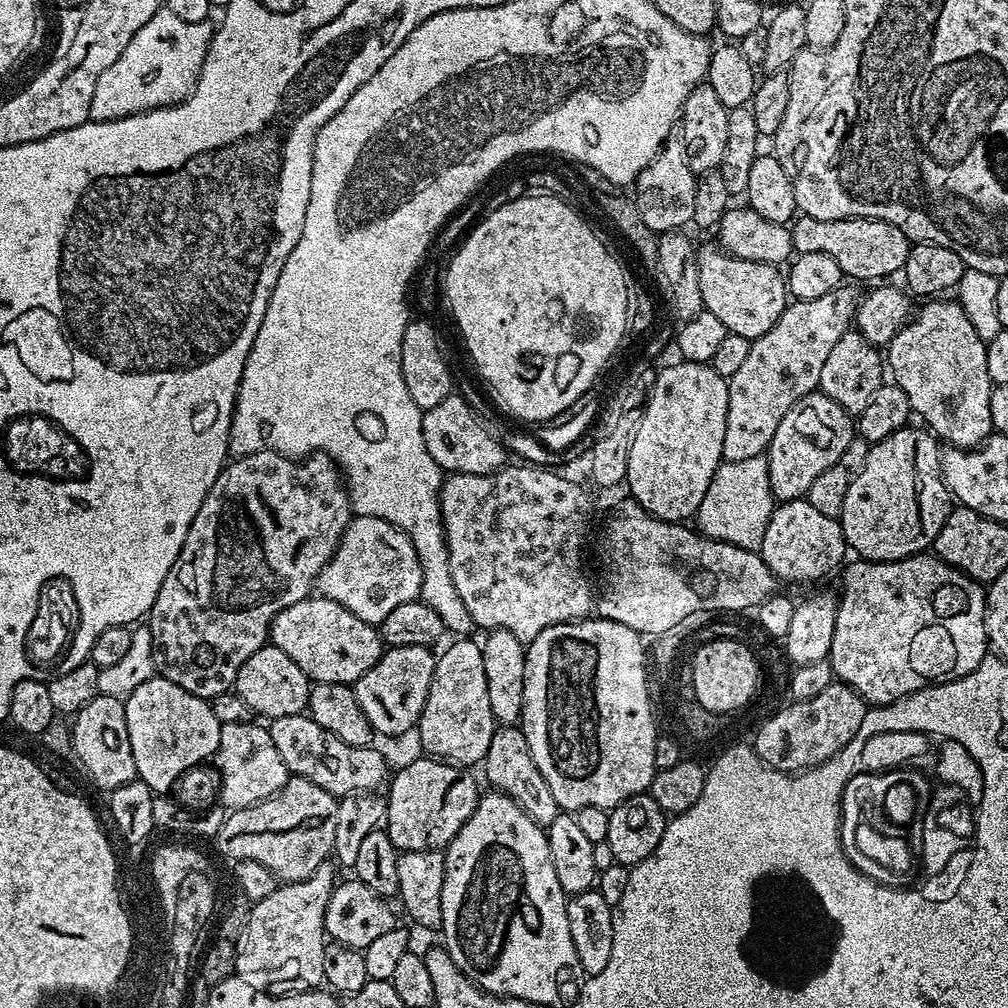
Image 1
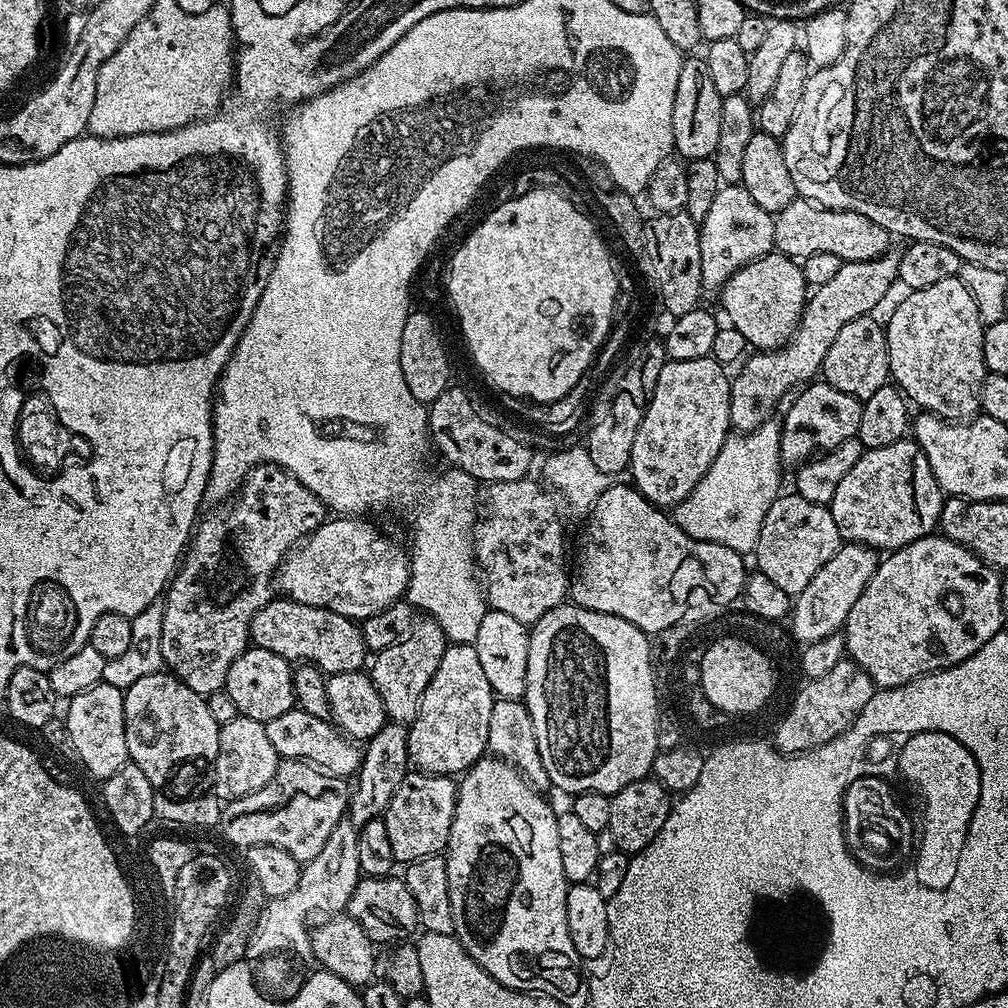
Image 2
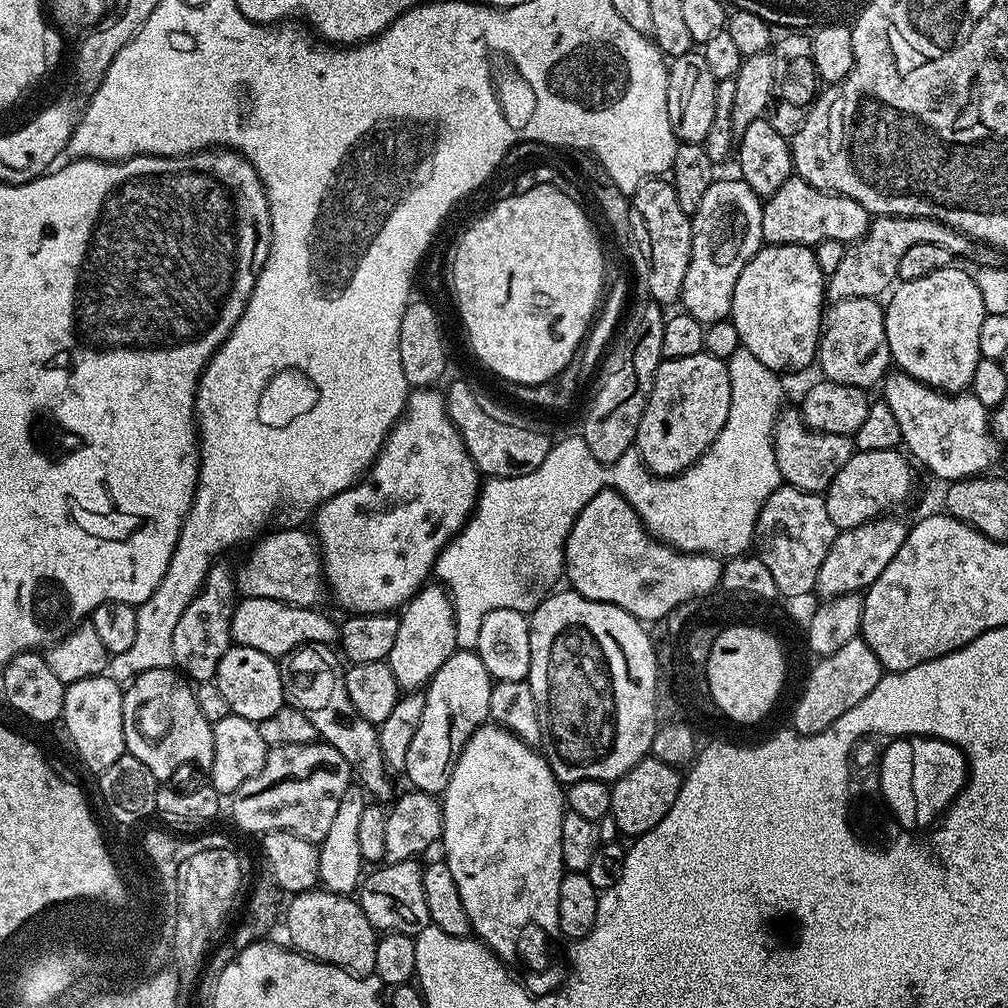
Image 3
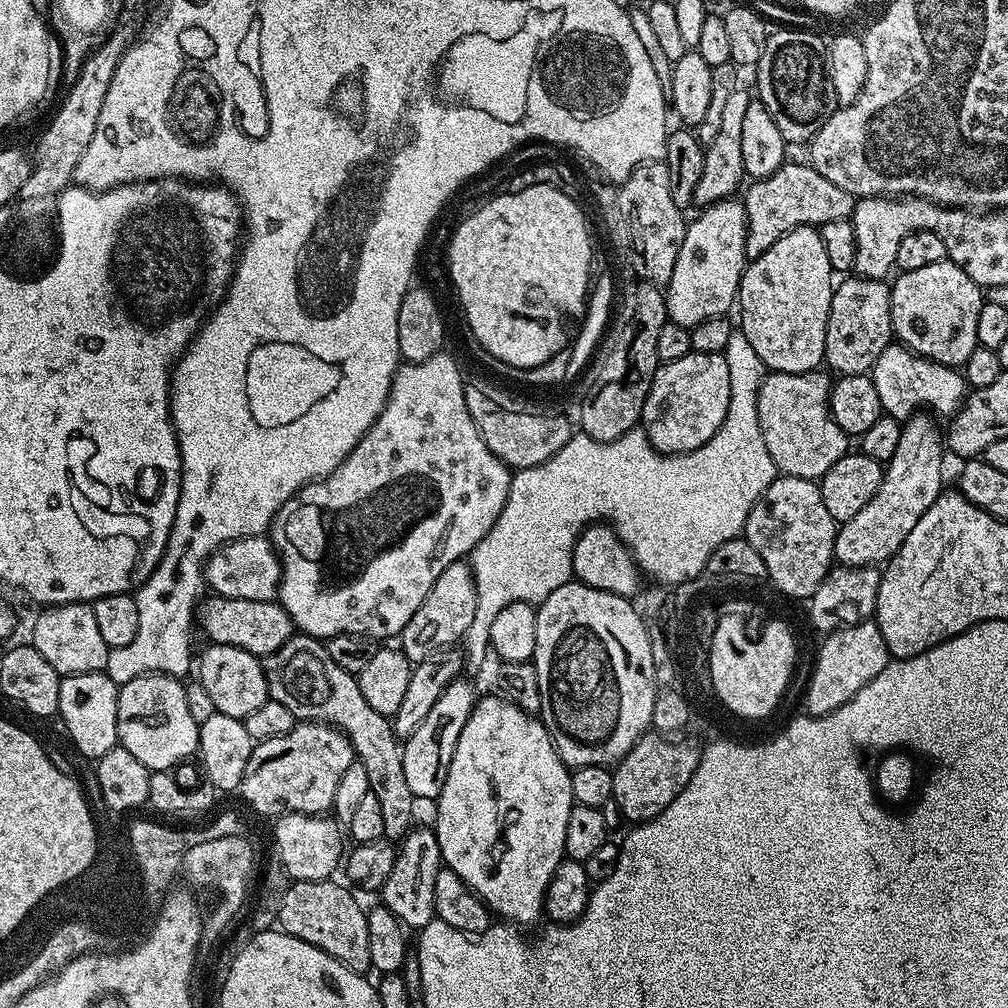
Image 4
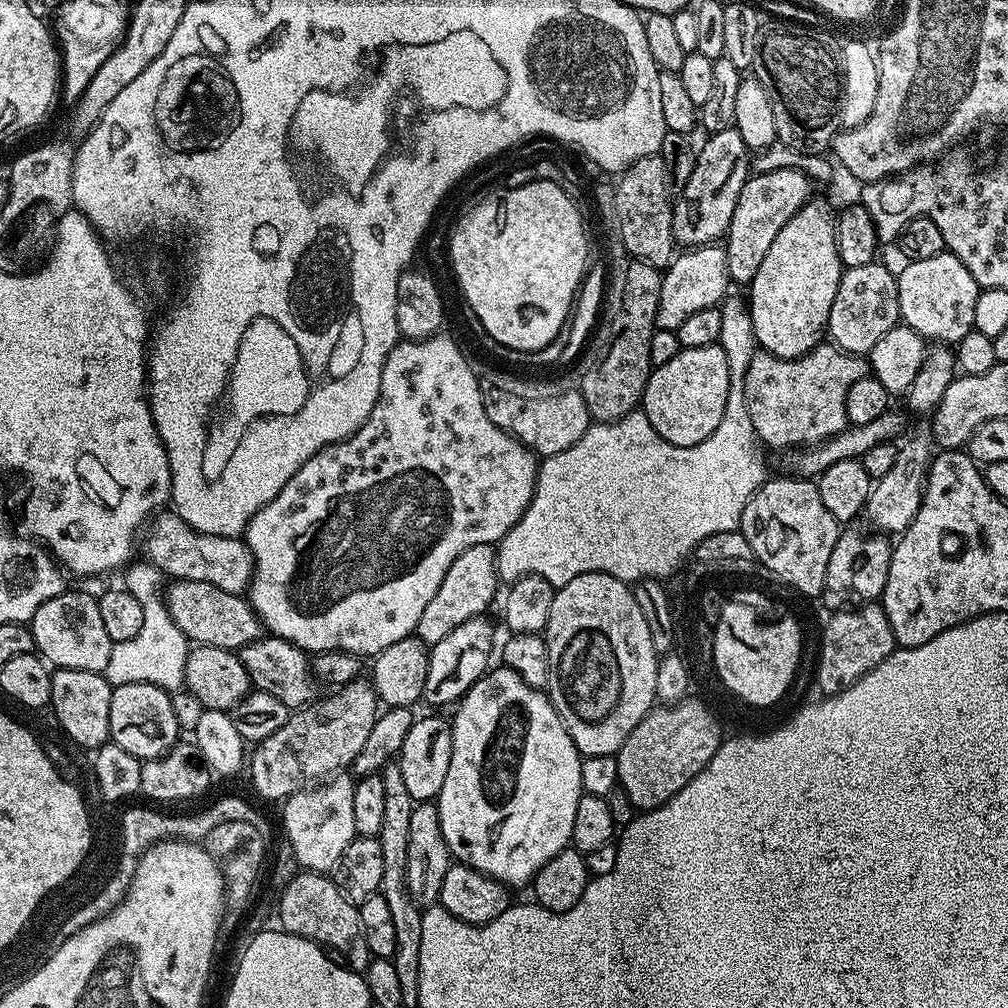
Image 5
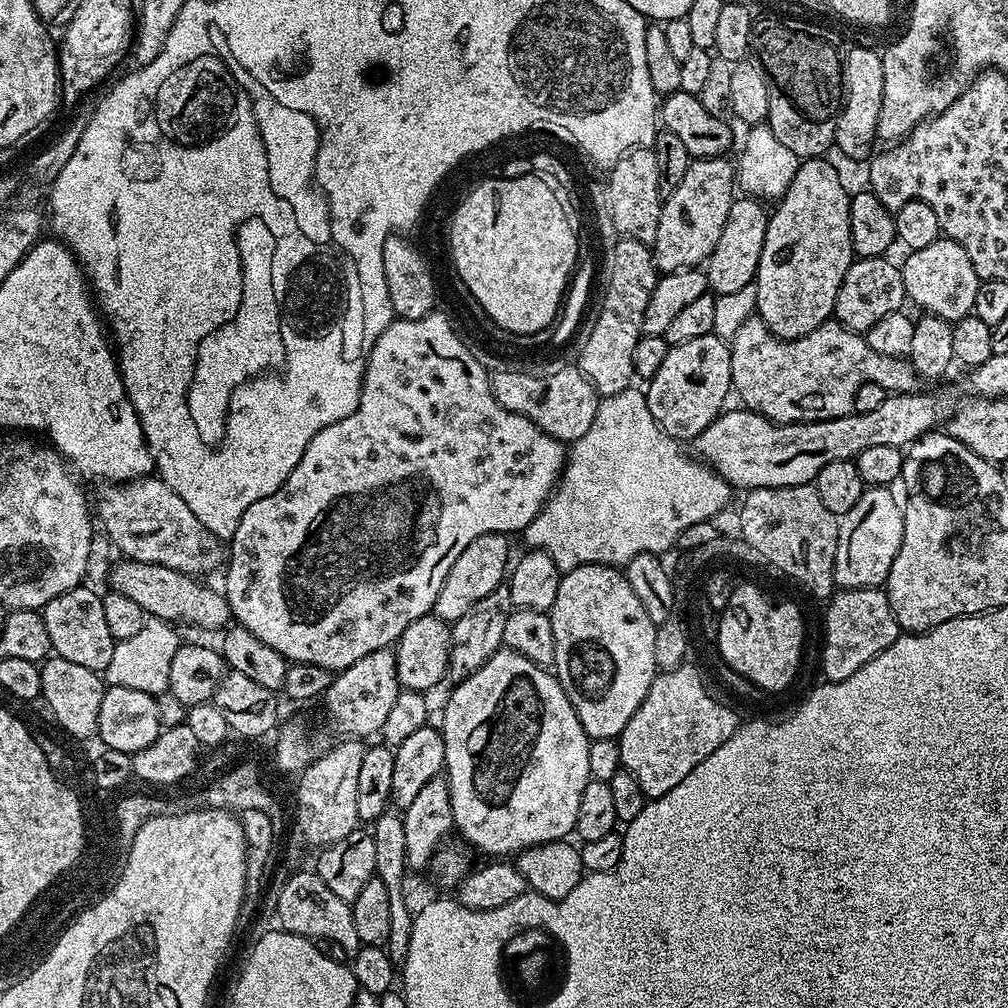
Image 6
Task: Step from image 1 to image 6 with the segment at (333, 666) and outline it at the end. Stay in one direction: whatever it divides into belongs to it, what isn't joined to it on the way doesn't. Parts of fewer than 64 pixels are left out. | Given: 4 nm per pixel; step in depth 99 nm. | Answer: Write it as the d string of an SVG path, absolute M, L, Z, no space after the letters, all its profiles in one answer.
M127 558L117 559L108 580L111 591L118 594L126 594L142 606L142 610L149 617L157 620L167 620L173 626L180 624L193 624L196 628L205 628L208 632L219 633L227 629L230 624L230 613L228 611L228 600L223 591L207 588L199 584L195 575L179 572L166 566L158 566L150 562L138 562Z

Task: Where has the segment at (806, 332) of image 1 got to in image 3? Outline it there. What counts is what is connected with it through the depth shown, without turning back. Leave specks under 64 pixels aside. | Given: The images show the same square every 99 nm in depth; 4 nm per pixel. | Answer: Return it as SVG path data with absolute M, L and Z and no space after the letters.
M913 216L875 217L869 223L864 237L855 244L845 247L838 270L834 270L834 274L827 277L827 299L835 302L846 298L883 297L897 283L898 262L902 262L906 250L910 250L910 246L918 246L918 242L934 242L934 246L942 246L953 258L960 258L974 248L973 241L968 237L955 232L952 228L947 228L937 220Z

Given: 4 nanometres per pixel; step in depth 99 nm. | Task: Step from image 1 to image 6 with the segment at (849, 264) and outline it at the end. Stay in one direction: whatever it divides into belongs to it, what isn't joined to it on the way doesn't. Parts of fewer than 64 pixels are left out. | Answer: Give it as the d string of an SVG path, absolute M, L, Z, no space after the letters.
M733 199L730 214L726 214L726 226L722 226L722 234L718 237L718 246L714 246L706 261L709 293L716 296L735 294L742 286L755 281L770 215L769 209L763 207L765 205L759 199Z

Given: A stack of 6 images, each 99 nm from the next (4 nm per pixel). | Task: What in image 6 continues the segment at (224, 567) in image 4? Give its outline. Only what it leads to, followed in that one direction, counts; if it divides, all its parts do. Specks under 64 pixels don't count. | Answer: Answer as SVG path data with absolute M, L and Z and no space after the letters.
M155 475L116 482L105 488L108 489L101 494L100 501L97 504L95 501L94 512L99 527L100 524L104 527L121 557L189 574L212 572L225 563L226 548L220 545L223 544L221 537L206 530L206 526L194 518L194 510L190 510L190 506L186 506L186 502L182 502L182 498Z

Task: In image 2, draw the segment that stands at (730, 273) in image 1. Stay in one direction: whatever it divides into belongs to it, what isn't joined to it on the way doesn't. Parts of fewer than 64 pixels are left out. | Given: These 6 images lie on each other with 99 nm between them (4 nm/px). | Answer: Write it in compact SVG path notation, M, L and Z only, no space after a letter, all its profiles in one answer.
M775 250L768 255L739 268L724 283L724 312L729 316L731 327L748 340L756 350L779 348L788 341L804 312L810 286L804 281L803 267L793 257L783 256Z

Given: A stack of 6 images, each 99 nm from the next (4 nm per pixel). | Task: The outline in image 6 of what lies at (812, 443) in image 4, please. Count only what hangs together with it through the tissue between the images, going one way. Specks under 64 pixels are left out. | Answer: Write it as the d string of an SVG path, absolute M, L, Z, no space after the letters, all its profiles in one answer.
M759 315L753 316L746 322L742 322L742 326L738 328L738 334L734 334L734 338L730 342L732 357L730 358L730 366L732 367L732 386L735 395L740 395L739 403L747 408L750 412L762 414L768 420L772 420L775 424L805 424L806 422L814 422L815 420L836 420L840 416L847 416L851 413L855 406L855 395L862 386L867 383L878 383L885 388L888 394L901 392L915 392L918 388L918 377L915 369L907 359L899 356L883 356L877 350L870 348L870 343L859 332L851 332L850 329L844 327L843 324L829 322L818 326L814 330L810 330L810 334L806 334L797 340L782 340L779 336L775 336L773 332L766 326L766 322L762 322Z

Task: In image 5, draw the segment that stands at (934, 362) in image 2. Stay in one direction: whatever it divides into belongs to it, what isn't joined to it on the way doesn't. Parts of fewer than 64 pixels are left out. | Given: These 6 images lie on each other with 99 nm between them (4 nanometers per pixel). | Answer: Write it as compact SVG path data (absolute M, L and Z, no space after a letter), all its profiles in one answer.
M947 250L934 254L934 258L907 261L903 266L905 268L899 269L896 277L901 321L928 342L954 346L966 338L966 334L973 331L974 302L978 302L981 290L970 270Z

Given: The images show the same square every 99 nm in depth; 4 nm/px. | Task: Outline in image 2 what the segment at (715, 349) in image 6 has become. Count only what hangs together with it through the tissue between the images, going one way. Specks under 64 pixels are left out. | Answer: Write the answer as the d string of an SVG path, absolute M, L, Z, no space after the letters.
M711 356L690 358L690 362L668 360L658 374L658 382L652 391L646 414L636 431L632 463L631 483L651 504L663 510L675 509L698 486L700 479L710 470L724 441L730 435L730 390L732 382L725 365Z

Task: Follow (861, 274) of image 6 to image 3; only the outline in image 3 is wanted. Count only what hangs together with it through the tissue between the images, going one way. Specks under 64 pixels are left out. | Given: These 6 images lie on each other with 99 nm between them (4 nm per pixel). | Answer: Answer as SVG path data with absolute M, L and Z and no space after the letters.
M846 298L831 305L822 324L820 347L816 350L819 375L823 379L872 390L888 376L893 358L890 342L886 342L884 310L885 305L876 298Z

